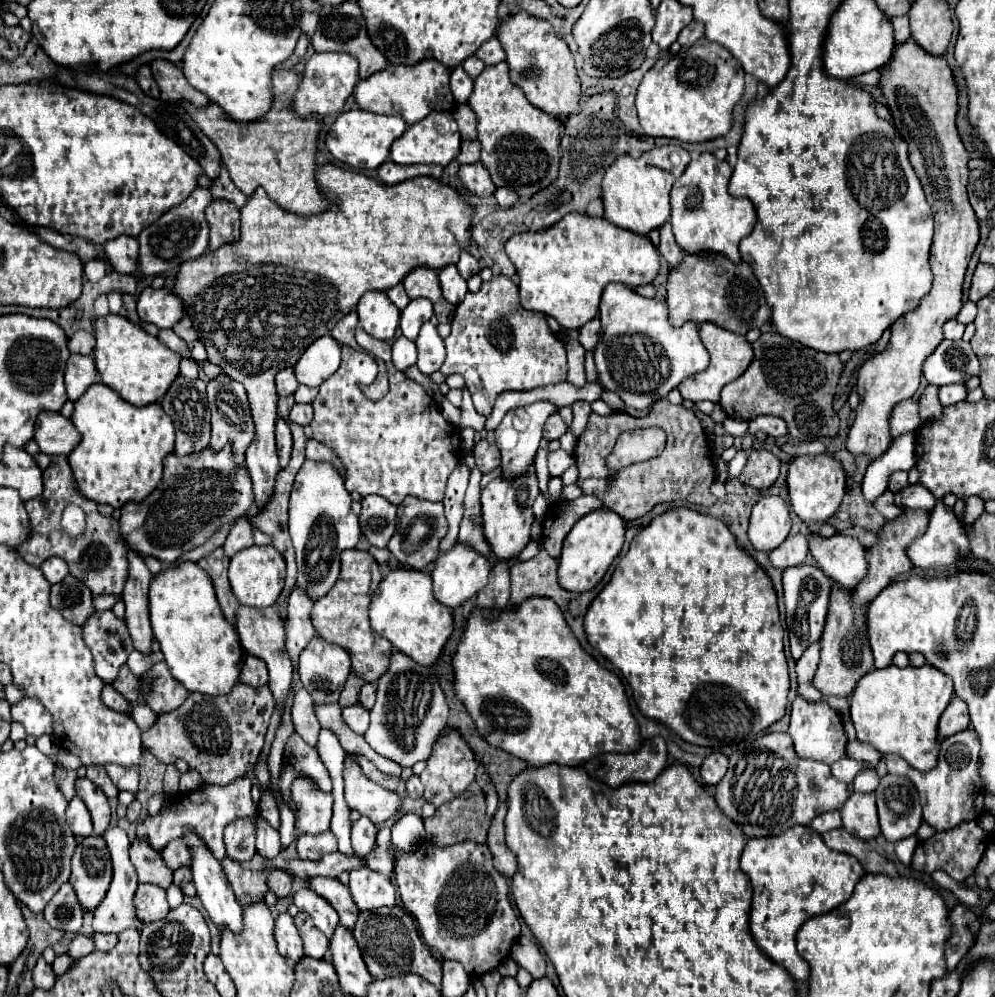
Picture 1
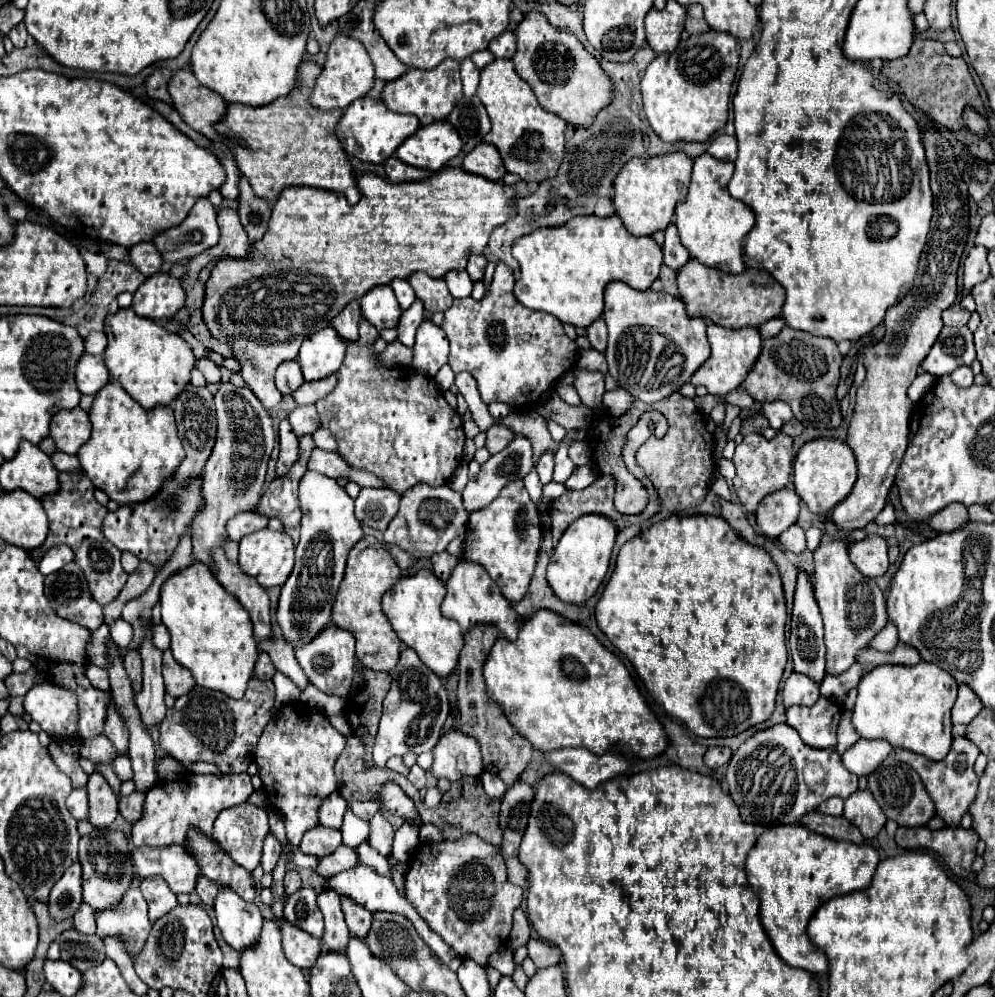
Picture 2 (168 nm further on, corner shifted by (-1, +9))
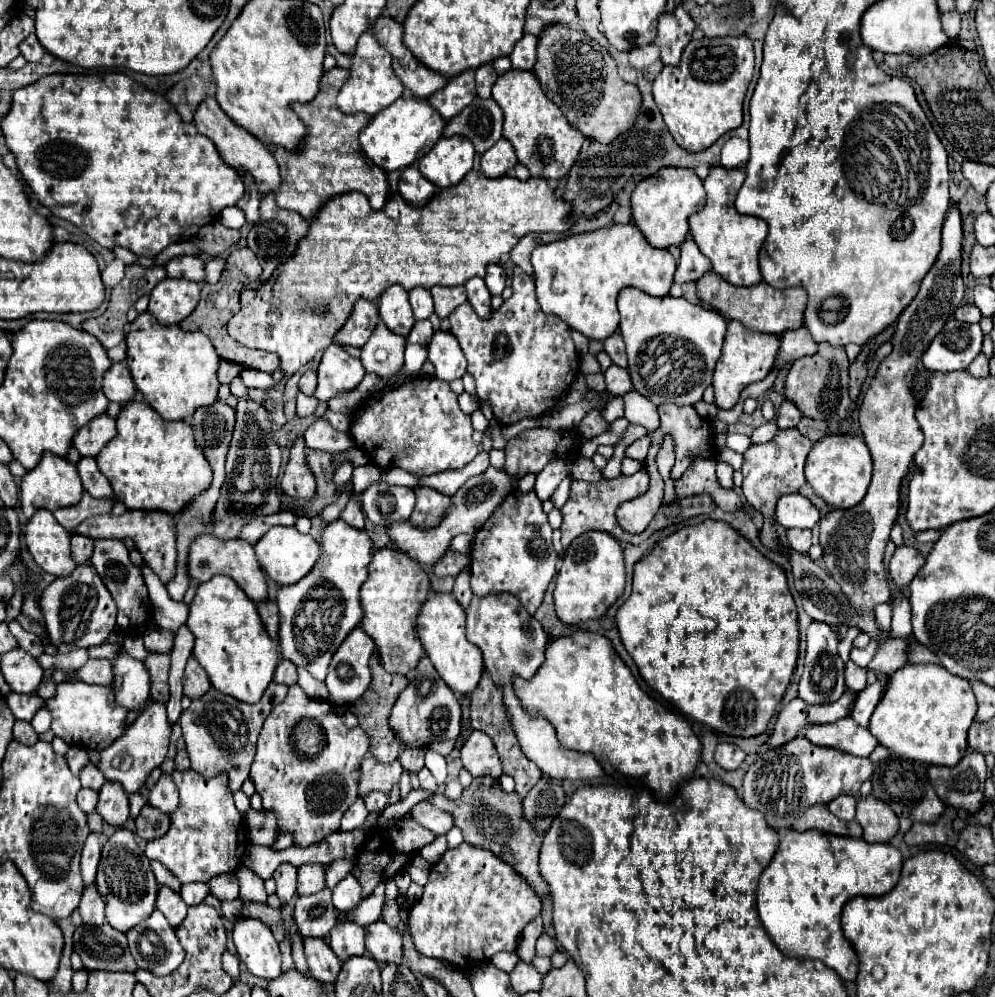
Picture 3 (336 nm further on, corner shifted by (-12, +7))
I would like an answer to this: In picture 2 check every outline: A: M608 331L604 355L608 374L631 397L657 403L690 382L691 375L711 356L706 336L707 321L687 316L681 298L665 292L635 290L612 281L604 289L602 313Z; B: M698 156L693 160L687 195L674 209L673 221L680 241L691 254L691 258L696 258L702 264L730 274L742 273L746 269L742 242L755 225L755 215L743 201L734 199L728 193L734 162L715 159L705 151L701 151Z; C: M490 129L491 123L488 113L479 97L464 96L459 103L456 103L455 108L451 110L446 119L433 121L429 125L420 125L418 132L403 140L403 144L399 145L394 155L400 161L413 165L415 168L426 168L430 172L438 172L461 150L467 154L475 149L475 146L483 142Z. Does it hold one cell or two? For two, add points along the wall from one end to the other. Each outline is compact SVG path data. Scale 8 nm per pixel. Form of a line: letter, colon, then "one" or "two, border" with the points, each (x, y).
A: one
B: one
C: two, border (445, 120), (455, 129), (462, 143), (462, 149)

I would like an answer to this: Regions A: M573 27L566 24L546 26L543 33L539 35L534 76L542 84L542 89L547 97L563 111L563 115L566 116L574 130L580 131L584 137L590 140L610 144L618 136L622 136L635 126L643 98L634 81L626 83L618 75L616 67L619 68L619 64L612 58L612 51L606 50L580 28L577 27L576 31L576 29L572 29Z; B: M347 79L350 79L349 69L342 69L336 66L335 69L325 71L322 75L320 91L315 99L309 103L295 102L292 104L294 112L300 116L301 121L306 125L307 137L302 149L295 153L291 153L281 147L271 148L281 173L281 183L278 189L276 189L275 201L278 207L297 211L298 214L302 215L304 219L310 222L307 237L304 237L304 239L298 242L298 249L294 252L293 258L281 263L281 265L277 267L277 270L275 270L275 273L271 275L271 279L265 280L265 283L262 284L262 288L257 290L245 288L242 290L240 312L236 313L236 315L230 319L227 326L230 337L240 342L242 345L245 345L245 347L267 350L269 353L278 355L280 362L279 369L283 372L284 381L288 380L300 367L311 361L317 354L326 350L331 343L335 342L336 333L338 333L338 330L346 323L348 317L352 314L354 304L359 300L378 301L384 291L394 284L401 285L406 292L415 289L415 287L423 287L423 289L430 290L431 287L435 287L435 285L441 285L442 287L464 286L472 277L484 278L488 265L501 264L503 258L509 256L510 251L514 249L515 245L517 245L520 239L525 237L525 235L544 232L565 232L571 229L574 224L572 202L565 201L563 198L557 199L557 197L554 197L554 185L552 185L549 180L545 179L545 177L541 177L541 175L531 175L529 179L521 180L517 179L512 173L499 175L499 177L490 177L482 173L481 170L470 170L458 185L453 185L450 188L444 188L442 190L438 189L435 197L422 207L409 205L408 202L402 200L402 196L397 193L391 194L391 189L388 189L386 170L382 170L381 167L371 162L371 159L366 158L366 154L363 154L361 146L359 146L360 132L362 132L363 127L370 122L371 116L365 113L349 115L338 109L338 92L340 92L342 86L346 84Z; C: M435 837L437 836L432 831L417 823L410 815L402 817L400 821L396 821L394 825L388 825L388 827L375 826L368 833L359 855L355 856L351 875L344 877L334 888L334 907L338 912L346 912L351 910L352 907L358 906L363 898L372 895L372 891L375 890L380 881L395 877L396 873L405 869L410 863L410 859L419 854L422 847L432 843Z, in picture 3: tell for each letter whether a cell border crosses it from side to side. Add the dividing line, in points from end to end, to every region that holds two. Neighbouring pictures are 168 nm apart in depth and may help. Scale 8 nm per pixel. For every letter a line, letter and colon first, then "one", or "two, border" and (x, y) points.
A: one
B: two, border (391, 194), (385, 204), (375, 210), (360, 191), (343, 192), (332, 197), (310, 222)
C: two, border (351, 873), (360, 884), (363, 897)

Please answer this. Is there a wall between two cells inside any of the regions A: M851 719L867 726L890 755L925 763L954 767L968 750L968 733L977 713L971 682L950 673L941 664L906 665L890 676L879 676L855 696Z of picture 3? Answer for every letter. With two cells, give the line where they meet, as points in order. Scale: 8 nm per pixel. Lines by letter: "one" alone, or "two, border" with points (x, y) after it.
A: two, border (889, 676), (886, 681), (886, 688), (869, 716), (867, 726)

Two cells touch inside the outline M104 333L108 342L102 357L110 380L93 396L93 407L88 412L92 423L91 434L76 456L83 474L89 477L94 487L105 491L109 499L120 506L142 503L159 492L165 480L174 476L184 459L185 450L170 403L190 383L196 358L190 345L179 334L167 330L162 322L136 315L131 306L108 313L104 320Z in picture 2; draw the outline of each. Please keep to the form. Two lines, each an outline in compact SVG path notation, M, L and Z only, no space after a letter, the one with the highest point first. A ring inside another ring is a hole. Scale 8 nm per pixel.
M129 306L108 313L104 333L108 342L102 357L110 378L120 383L144 409L170 406L190 383L190 373L196 361L193 350L179 334L167 330L164 323L140 317Z
M113 378L93 396L93 407L88 414L92 423L91 434L89 440L83 443L76 453L80 470L89 477L94 487L105 491L109 499L116 501L120 506L142 503L151 498L159 492L165 480L174 476L184 459L185 450L170 406L157 405L152 409L144 409Z

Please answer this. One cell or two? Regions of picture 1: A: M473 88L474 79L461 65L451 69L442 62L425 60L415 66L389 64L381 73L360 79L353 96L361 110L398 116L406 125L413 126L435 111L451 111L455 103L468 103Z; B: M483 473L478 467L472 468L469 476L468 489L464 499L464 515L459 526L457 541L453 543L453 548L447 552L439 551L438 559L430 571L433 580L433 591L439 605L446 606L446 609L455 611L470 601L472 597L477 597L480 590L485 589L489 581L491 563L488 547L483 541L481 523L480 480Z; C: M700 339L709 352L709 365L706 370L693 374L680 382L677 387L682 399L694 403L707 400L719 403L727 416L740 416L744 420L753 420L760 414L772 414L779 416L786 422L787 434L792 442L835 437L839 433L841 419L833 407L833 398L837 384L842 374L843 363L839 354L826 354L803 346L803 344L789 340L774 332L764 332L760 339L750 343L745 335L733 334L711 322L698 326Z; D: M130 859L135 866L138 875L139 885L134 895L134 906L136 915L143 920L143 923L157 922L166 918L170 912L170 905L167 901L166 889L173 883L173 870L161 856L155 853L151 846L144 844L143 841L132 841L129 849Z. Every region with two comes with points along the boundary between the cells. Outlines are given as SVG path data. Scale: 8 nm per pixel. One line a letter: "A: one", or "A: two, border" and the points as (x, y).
A: two, border (451, 69), (449, 88), (455, 102)
B: two, border (456, 542), (467, 544), (487, 557)
C: two, border (752, 343), (752, 358), (749, 365), (739, 376), (730, 381), (720, 391), (719, 402)
D: two, border (139, 883), (153, 883), (165, 890)

